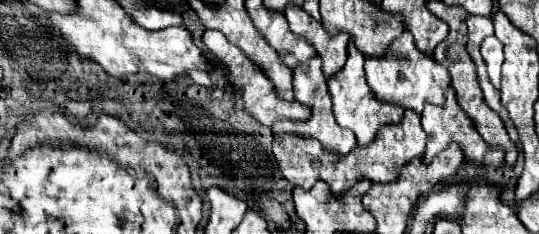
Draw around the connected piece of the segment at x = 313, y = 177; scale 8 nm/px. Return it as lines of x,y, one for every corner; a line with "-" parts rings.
406,109
404,119
398,125
382,127
370,145
354,147
348,155
328,151
320,141
316,141
312,137
302,137
296,133
282,133
280,137
276,137
272,143
272,153
276,157
276,163
282,171
282,175
292,185
312,187
314,181
326,181
330,185
330,189
336,195
340,195
346,189
350,189
352,185
356,185
360,177
366,177
372,183
374,181
378,181
378,183
394,181
394,177
398,177
398,173
400,173
402,165
406,165
406,161
424,153
426,139
428,137
420,125
420,115
414,113
412,109

